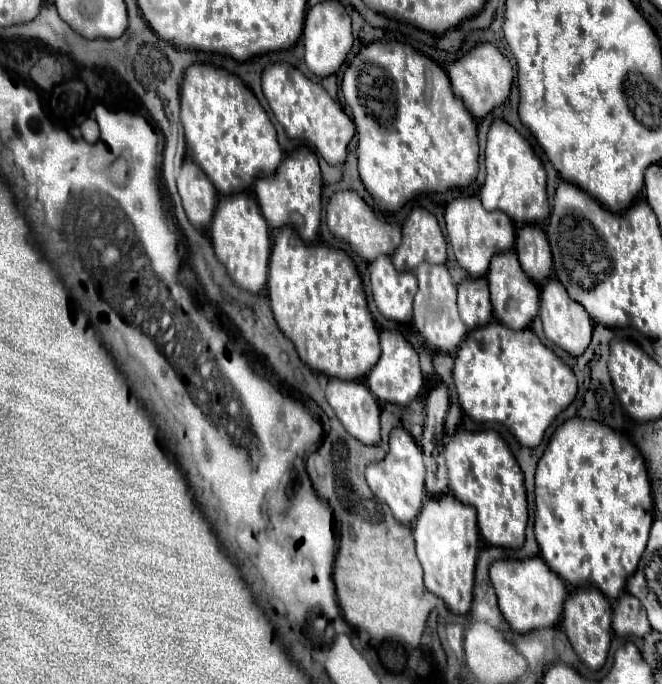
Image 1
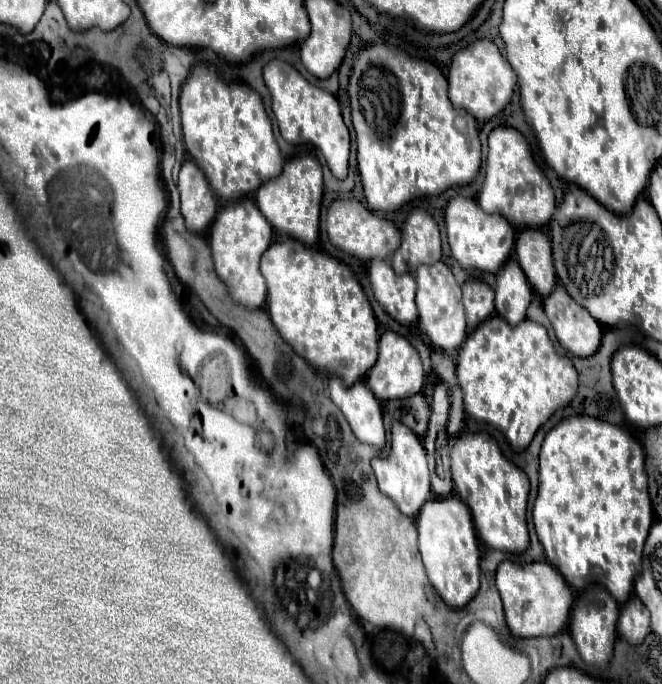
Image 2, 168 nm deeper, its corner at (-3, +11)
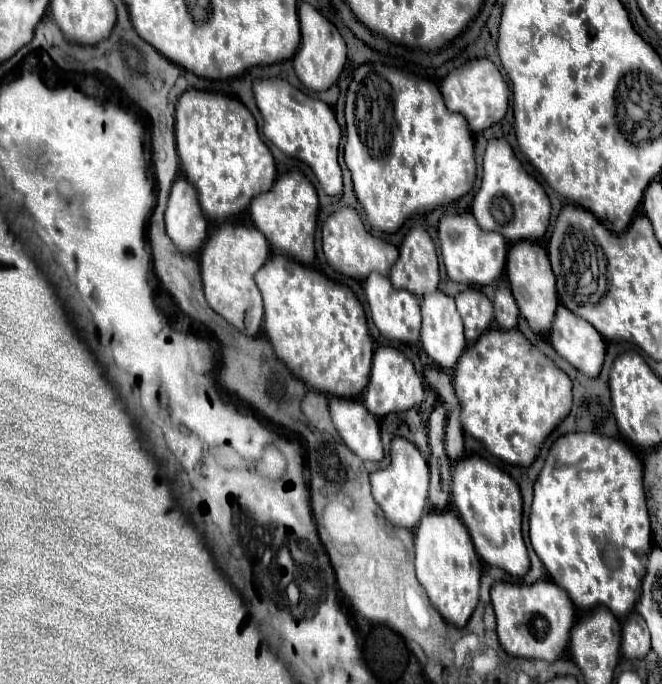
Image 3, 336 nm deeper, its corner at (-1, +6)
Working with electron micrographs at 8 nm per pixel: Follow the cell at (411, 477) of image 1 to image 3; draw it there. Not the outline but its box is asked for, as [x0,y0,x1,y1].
[372,436,428,530]

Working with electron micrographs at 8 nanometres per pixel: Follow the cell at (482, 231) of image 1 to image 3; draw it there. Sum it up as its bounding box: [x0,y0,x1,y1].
[438,212,508,286]

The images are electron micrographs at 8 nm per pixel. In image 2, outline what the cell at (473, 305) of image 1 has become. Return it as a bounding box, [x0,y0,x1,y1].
[462,279,494,329]

